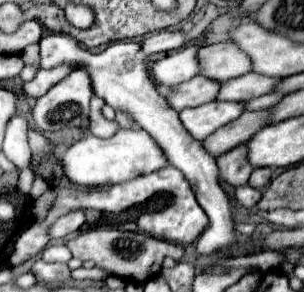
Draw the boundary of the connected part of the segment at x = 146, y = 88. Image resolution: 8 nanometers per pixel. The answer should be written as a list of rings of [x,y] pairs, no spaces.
[[[56,33],[50,37],[42,37],[42,41],[40,41],[42,63],[40,65],[42,65],[42,69],[52,69],[52,67],[62,65],[62,63],[76,63],[82,69],[86,69],[90,73],[92,87],[94,87],[96,95],[102,97],[114,109],[128,111],[132,115],[132,119],[136,121],[136,125],[142,127],[144,131],[148,131],[152,135],[152,139],[162,147],[170,165],[180,169],[184,173],[184,177],[192,183],[192,191],[194,191],[200,207],[204,209],[204,213],[208,215],[208,221],[210,221],[208,227],[198,237],[196,253],[198,255],[212,255],[218,251],[226,251],[236,243],[236,231],[234,231],[234,221],[230,215],[228,195],[220,187],[216,157],[208,155],[204,151],[202,141],[192,139],[188,135],[188,131],[184,131],[184,125],[180,123],[178,111],[168,107],[164,95],[160,93],[158,85],[154,83],[154,79],[148,71],[146,57],[142,55],[140,47],[142,47],[142,41],[132,39],[132,41],[116,41],[116,43],[108,45],[102,53],[88,53],[86,49],[82,49],[78,45],[78,41],[74,37]]]

